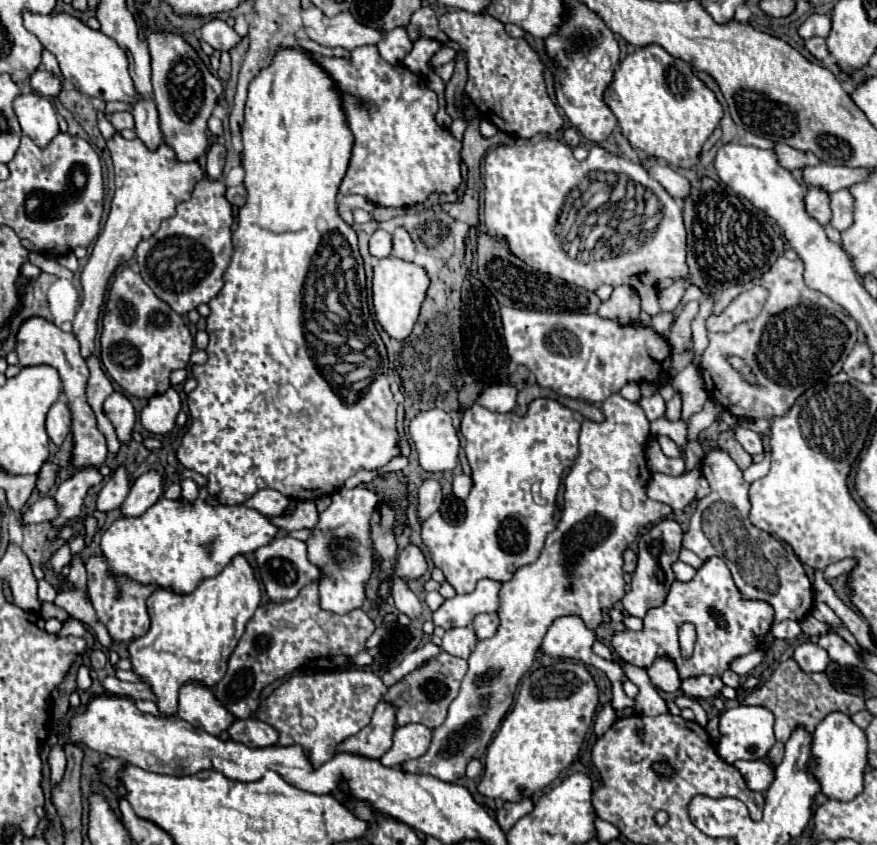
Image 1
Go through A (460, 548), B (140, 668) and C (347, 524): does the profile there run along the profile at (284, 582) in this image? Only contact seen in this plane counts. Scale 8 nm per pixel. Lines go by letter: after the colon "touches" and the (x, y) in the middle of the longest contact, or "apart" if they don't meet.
A: apart
B: touches (255, 573)
C: touches (312, 563)

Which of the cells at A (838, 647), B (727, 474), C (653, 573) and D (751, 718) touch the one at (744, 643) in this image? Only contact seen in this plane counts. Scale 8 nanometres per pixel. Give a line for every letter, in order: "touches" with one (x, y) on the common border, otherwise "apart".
A: apart
B: touches (737, 587)
C: touches (663, 603)
D: apart

